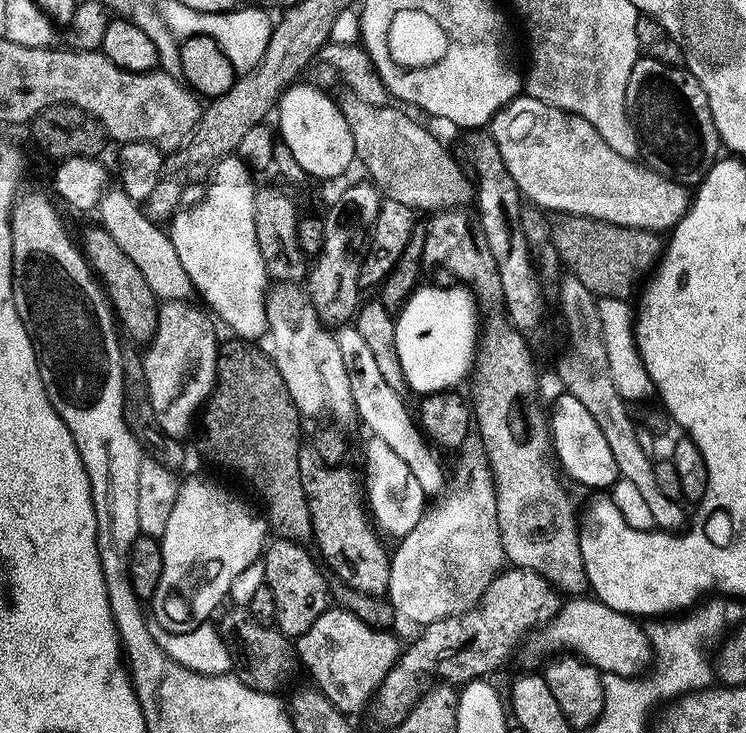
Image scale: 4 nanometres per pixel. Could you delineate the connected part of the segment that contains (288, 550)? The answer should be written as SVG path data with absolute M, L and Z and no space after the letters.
M273 539L263 551L262 561L265 566L264 583L274 594L276 607L275 627L289 638L301 636L315 620L330 607L328 584L322 573L316 569L317 557L308 553L309 549L293 540Z

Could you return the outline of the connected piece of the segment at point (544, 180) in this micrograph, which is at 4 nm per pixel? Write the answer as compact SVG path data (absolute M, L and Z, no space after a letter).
M520 94L497 111L490 119L488 133L493 138L494 142L496 142L504 164L508 172L510 172L510 176L512 176L512 179L516 182L521 196L531 205L535 205L545 212L551 212L552 210L554 212L562 212L561 215L564 216L598 219L622 227L644 228L646 231L659 234L667 233L669 230L675 228L676 223L688 213L690 192L685 185L676 183L675 179L669 178L667 175L661 174L645 166L643 163L637 162L635 159L618 155L610 146L606 145L605 140L594 130L594 126L591 126L590 122L586 122L584 118L574 115L572 112L566 112L558 107L552 107L548 103L541 102L533 96Z

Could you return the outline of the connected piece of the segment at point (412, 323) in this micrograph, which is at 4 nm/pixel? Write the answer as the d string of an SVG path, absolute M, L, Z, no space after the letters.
M467 287L420 288L411 293L395 317L396 349L402 362L404 382L409 389L420 394L439 394L459 389L459 384L469 379L478 351L478 328L476 332L477 301Z

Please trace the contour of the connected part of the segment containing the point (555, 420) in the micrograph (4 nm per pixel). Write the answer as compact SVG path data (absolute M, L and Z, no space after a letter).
M567 392L560 393L557 398L554 408L550 410L549 415L549 431L552 434L553 453L561 471L563 470L576 482L588 487L596 488L592 490L606 490L613 487L614 483L619 480L619 472L617 470L616 461L608 441L604 437L600 426L596 424L596 420L592 418L592 414L588 412L587 408L577 400L572 394Z

